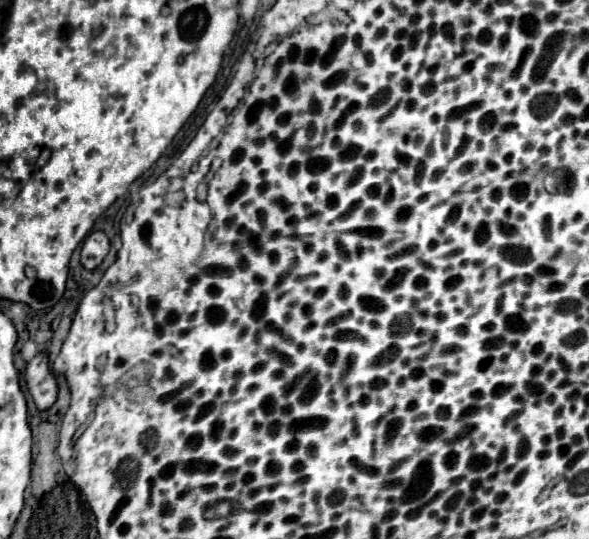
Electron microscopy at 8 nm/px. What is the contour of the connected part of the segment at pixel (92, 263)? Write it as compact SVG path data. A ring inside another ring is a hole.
M93 231L87 239L84 240L80 259L82 266L87 270L96 269L109 253L109 239L103 231Z

